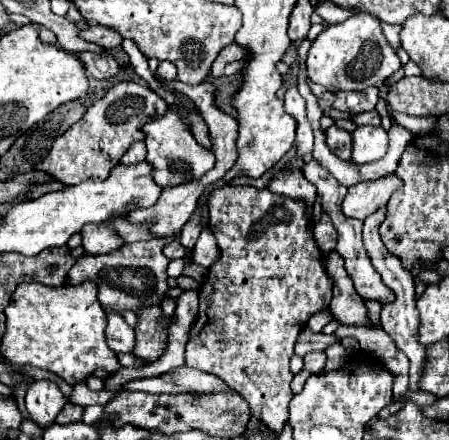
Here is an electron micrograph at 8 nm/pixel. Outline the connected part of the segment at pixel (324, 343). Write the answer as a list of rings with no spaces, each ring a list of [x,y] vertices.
[[[303,328],[301,330],[301,336],[297,338],[297,344],[295,344],[295,352],[297,356],[305,356],[309,352],[321,352],[325,350],[329,344],[333,342],[339,342],[335,336],[327,336],[323,332],[311,332],[309,328]]]

